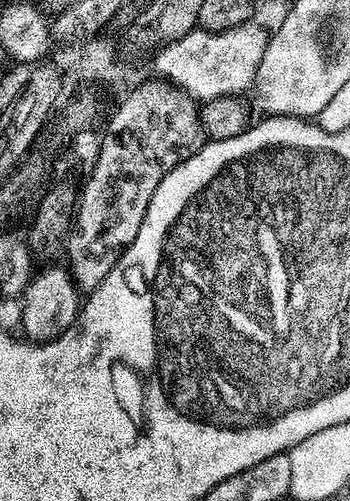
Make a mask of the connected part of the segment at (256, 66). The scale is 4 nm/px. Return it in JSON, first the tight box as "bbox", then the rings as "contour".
{"bbox":[155,21,269,101],"contour":[[[249,21],[224,32],[191,31],[186,37],[163,48],[155,59],[162,70],[172,71],[171,82],[183,87],[194,99],[207,101],[223,95],[239,96],[247,87],[249,90],[255,84],[269,42],[269,29],[259,27],[256,21]]]}

